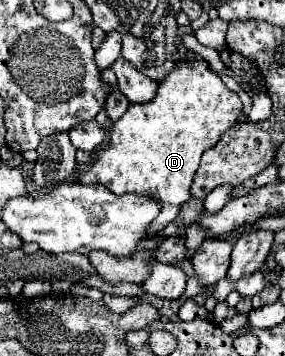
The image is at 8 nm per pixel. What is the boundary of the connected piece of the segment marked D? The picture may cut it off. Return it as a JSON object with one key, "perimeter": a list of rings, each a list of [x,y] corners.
{"perimeter":[[[199,55],[193,65],[183,61],[161,81],[153,101],[129,105],[123,117],[111,125],[107,147],[93,155],[91,167],[87,165],[85,171],[77,173],[77,181],[85,185],[101,183],[117,195],[139,193],[157,199],[161,213],[147,227],[147,235],[155,235],[179,215],[181,205],[189,199],[189,187],[203,151],[211,149],[221,133],[237,123],[241,109],[239,97],[223,85],[207,61]]]}

